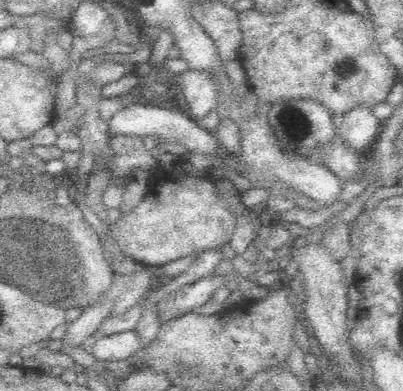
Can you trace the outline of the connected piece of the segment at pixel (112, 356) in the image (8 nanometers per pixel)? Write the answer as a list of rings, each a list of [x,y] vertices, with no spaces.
[[[130,330],[96,338],[90,353],[96,357],[97,364],[104,366],[107,362],[126,360],[142,350],[142,347],[137,331]]]

